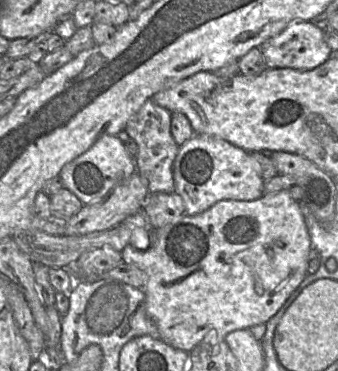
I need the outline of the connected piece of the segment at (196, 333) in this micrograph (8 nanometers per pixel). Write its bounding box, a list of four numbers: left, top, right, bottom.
[121,190,311,352]

